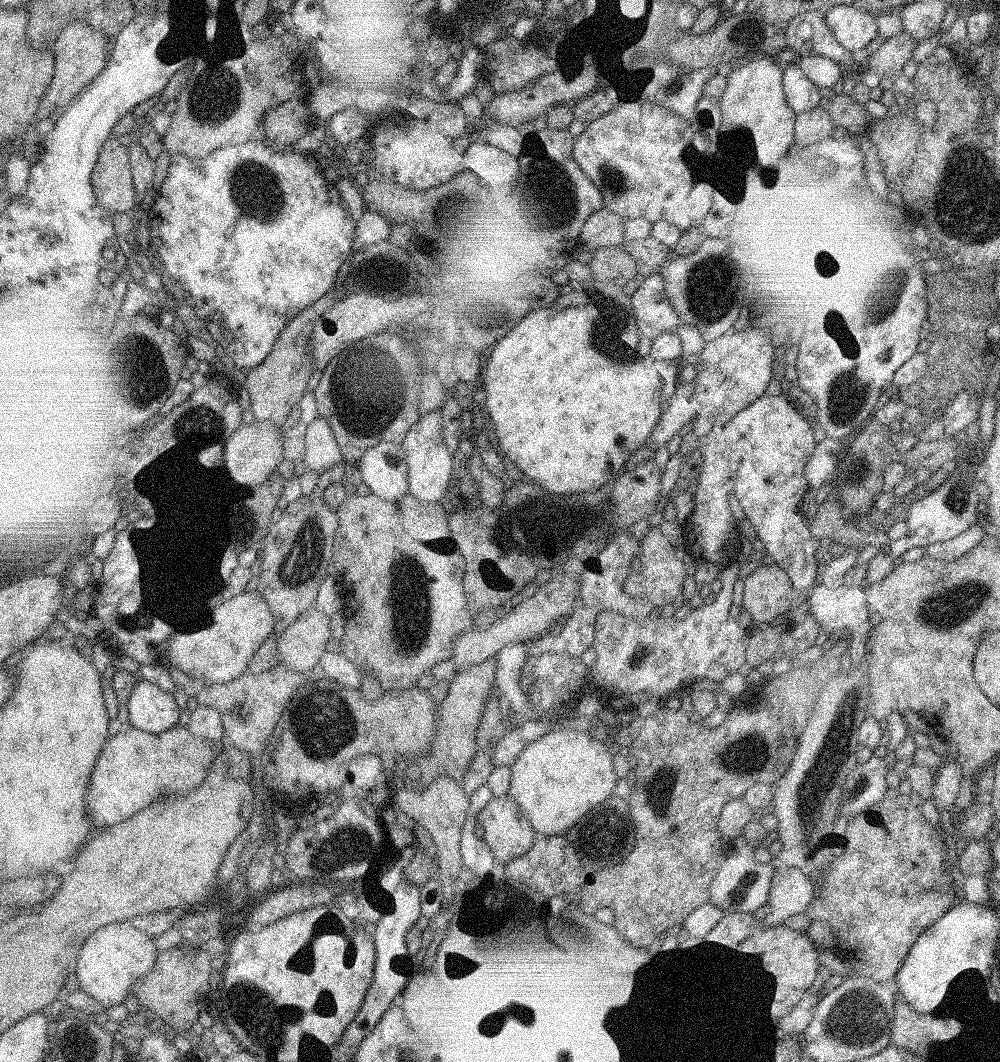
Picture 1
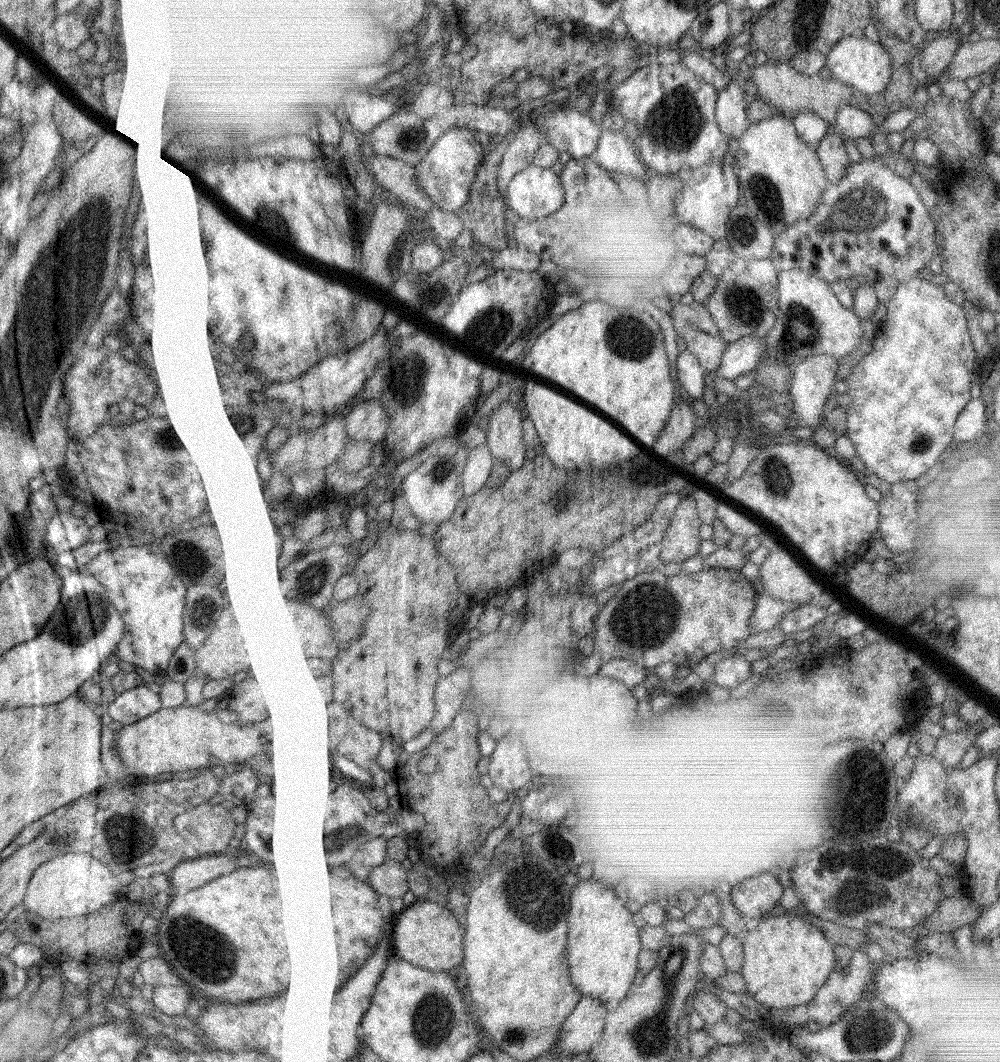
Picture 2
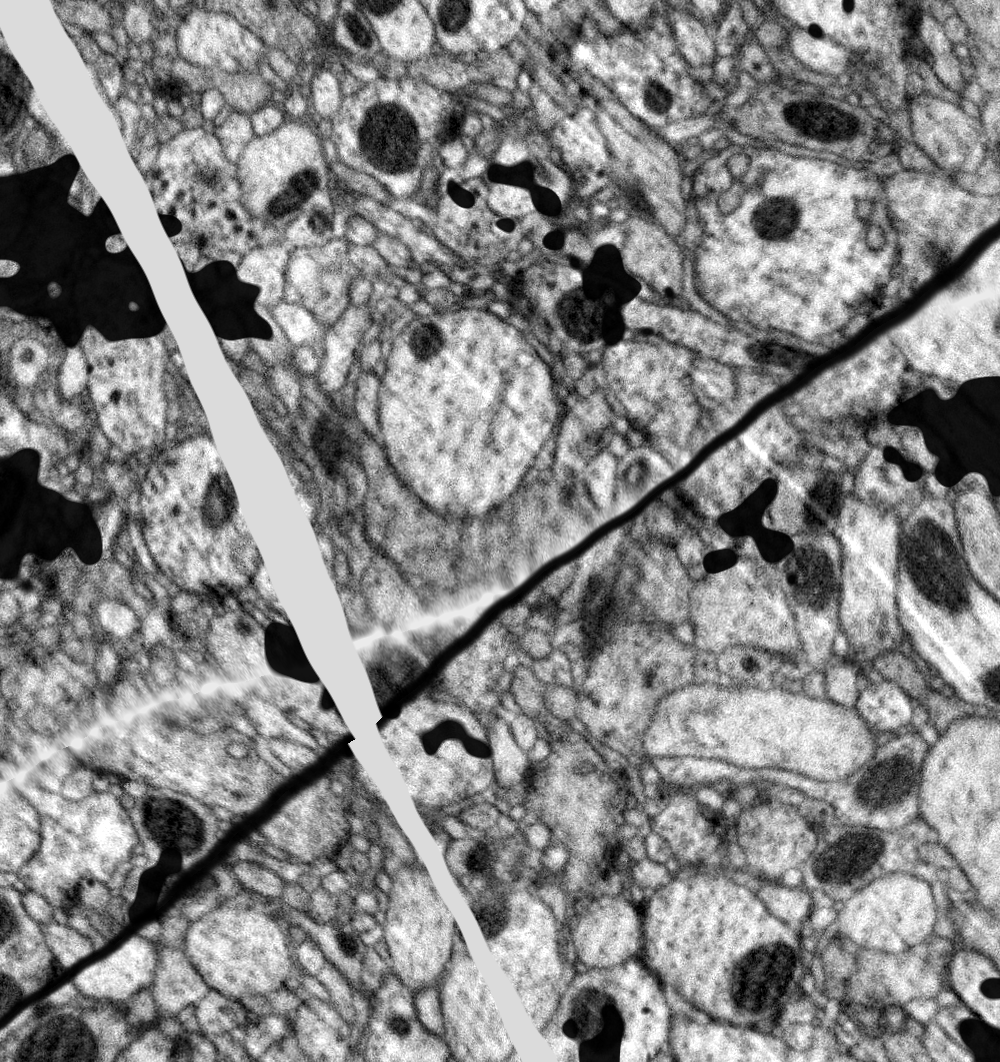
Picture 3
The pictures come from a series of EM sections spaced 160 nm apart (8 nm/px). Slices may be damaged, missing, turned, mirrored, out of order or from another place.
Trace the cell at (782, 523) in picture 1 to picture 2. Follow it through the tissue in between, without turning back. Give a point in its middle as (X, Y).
(805, 517)

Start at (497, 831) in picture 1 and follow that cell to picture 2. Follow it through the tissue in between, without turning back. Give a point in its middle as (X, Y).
(507, 769)

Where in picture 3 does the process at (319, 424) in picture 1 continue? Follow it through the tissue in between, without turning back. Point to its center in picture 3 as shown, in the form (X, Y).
(713, 383)

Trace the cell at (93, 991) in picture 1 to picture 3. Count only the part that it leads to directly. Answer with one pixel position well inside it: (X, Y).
(892, 913)

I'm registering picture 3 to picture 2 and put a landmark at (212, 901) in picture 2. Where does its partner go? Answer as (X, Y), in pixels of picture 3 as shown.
(762, 921)

